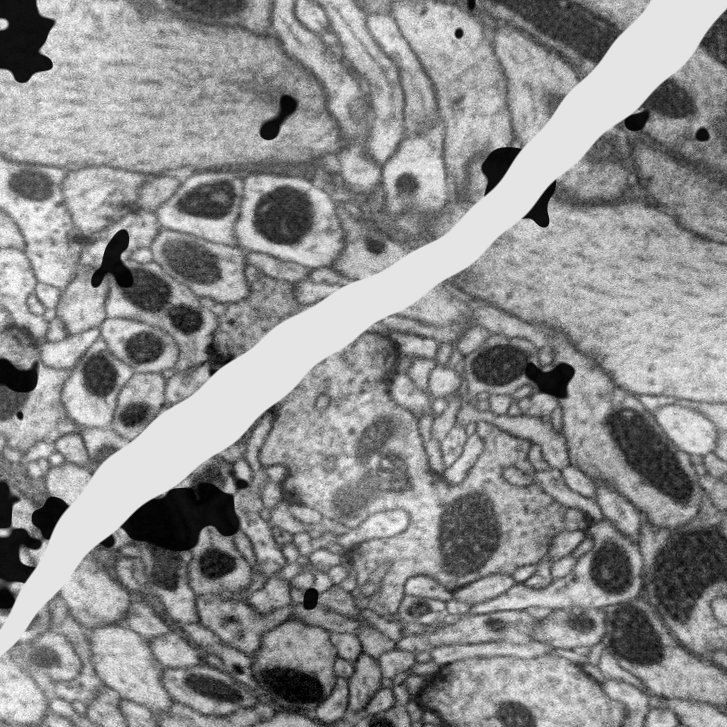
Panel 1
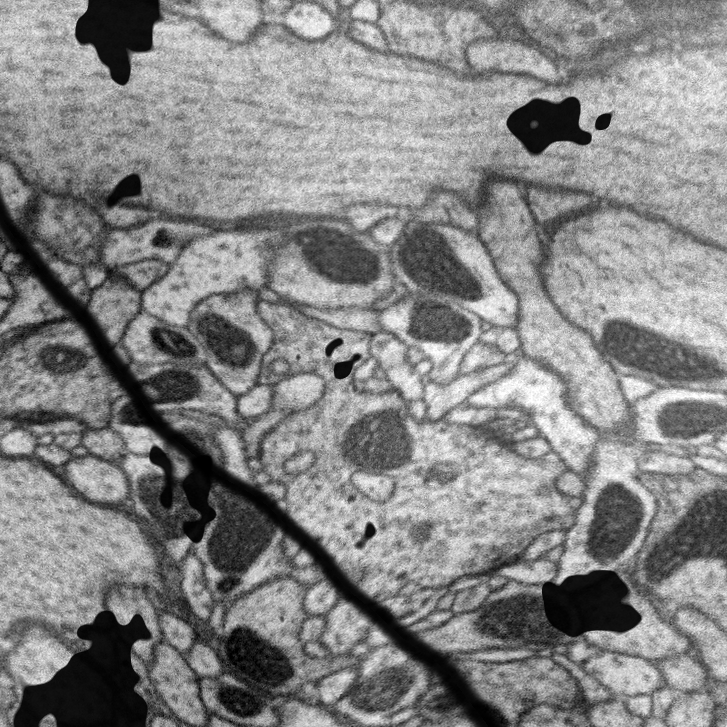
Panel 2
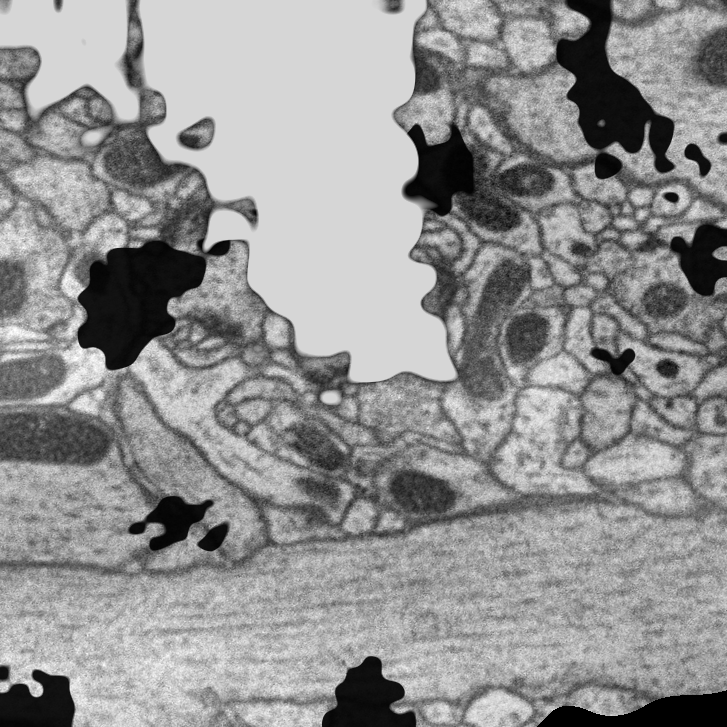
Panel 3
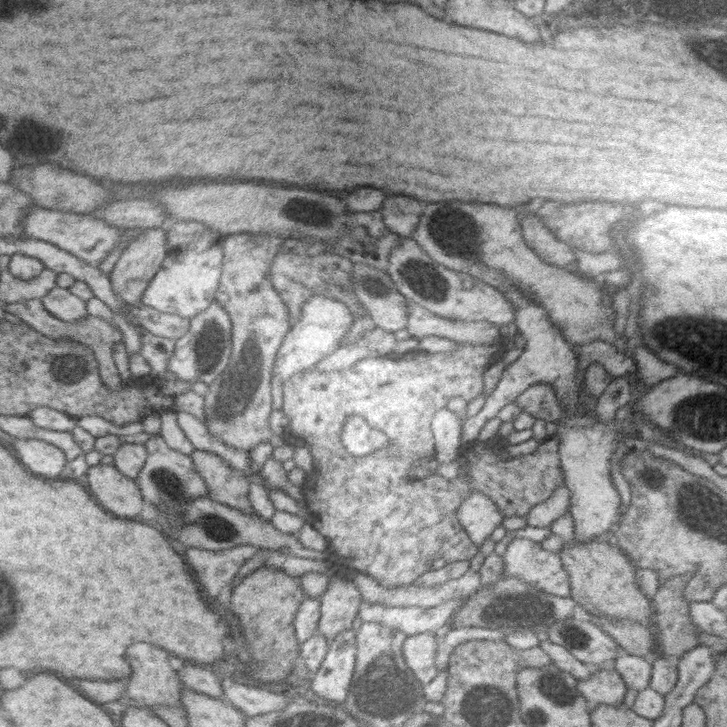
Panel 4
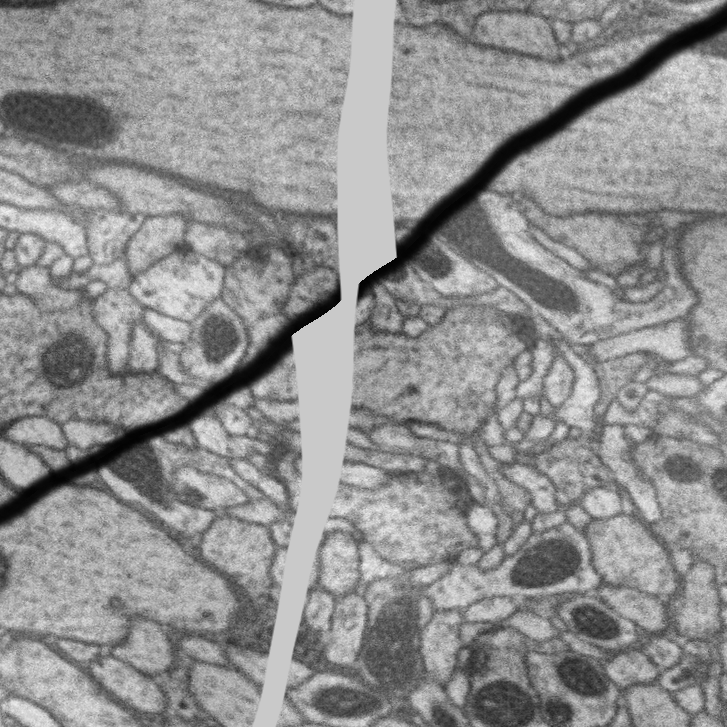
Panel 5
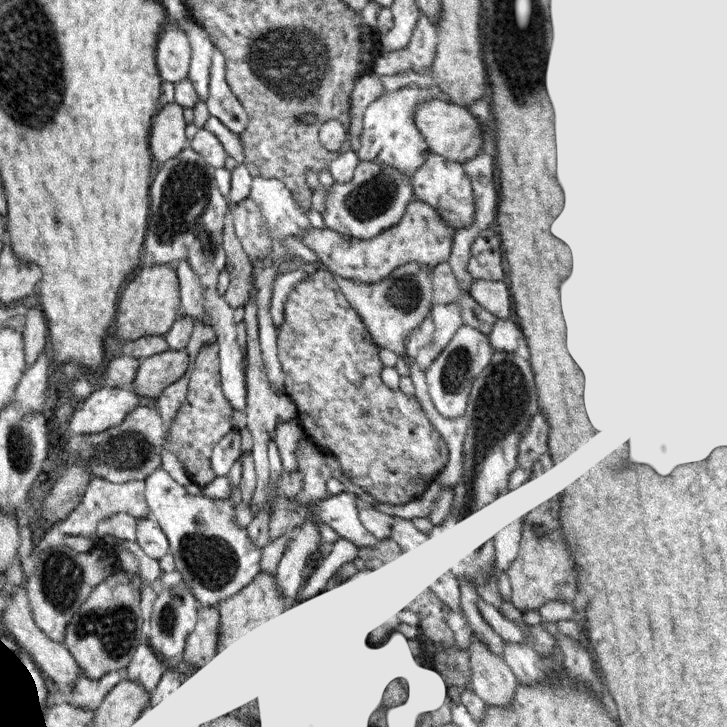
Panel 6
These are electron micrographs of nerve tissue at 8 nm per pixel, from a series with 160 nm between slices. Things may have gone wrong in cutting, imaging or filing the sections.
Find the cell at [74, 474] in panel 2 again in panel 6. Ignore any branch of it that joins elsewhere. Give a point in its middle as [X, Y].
[168, 135]

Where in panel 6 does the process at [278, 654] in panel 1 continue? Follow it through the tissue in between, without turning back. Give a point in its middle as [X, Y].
[150, 304]

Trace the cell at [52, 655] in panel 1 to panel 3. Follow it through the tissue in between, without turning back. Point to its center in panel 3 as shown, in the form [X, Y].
[572, 17]

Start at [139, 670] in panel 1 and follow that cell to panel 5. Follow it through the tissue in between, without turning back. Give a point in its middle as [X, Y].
[240, 706]

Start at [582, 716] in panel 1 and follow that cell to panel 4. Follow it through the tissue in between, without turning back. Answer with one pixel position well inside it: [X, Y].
[482, 694]

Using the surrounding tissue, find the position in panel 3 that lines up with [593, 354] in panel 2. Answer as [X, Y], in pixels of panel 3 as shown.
[128, 427]

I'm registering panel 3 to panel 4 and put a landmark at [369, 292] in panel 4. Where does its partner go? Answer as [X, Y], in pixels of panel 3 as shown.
[370, 435]

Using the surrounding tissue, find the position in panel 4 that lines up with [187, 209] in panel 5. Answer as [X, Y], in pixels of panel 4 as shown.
[189, 204]

